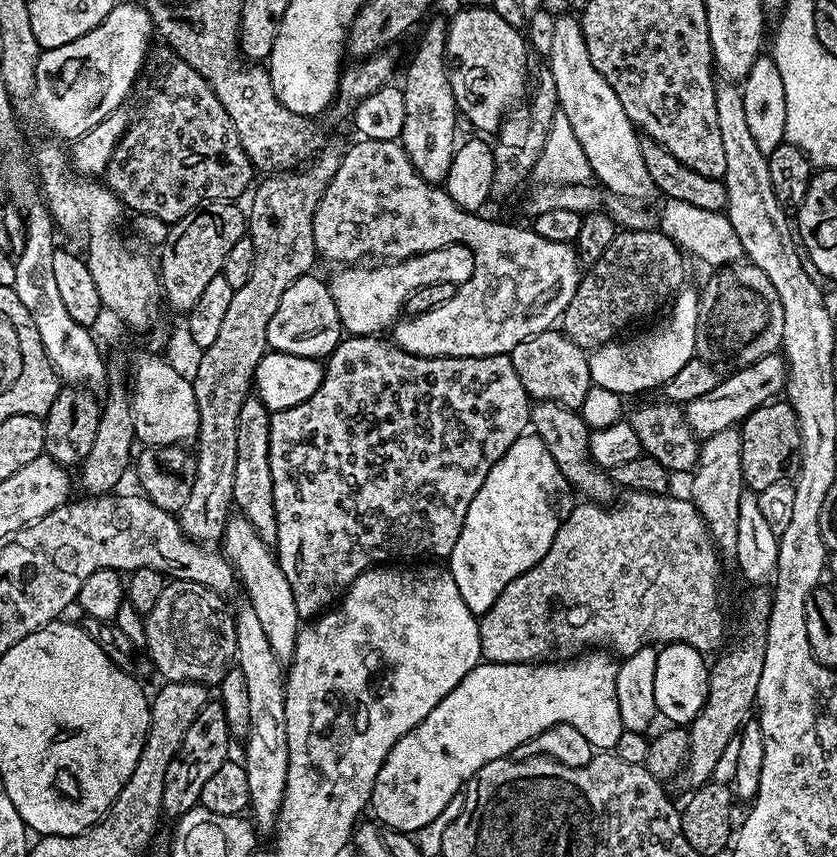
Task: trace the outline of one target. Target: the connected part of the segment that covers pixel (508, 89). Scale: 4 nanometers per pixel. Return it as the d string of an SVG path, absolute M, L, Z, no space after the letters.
M491 6L487 8L461 7L459 11L456 17L448 20L448 37L446 38L446 50L452 63L448 73L452 93L456 99L459 115L463 119L465 116L477 128L477 133L495 134L500 131L500 125L509 115L508 107L516 103L519 105L525 99L526 89L530 84L530 67L528 68L530 45L525 33L521 29L510 26Z

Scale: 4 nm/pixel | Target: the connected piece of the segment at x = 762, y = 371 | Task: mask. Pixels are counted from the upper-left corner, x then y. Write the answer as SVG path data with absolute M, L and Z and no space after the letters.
M780 354L764 356L758 362L735 369L733 376L725 375L714 390L702 394L702 398L694 398L683 405L684 422L697 438L705 438L718 434L718 430L735 428L756 408L762 407L779 397L786 388L786 365Z

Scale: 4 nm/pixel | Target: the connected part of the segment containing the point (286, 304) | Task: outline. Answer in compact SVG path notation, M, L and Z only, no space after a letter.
M309 274L298 278L294 286L282 294L282 302L278 302L278 310L274 310L274 318L270 318L268 346L271 351L282 354L294 354L302 358L320 360L340 345L342 329L338 318L338 306L334 306L331 287Z

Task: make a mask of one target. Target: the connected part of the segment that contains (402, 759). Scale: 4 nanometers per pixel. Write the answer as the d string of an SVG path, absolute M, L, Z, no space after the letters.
M576 658L571 662L561 663L564 664L561 668L556 664L552 664L553 662L537 662L535 664L490 664L481 662L477 664L475 668L470 670L470 674L466 674L466 678L462 678L462 682L458 682L458 686L454 690L450 690L450 694L446 694L446 698L442 698L442 702L438 702L438 706L434 706L434 710L430 710L430 714L426 714L426 718L417 728L406 733L392 747L390 754L386 758L386 762L382 762L382 770L378 770L378 774L376 775L372 799L370 801L370 812L373 812L377 816L375 819L384 828L393 828L396 832L416 834L420 828L432 822L434 818L438 818L442 810L446 808L446 804L455 795L462 792L462 789L468 783L468 779L478 770L482 770L482 766L486 766L486 762L494 762L495 760L511 757L513 750L519 744L526 742L530 738L534 738L538 734L542 734L547 728L555 724L569 724L570 726L574 726L574 730L582 730L582 735L586 737L586 742L590 742L593 749L615 749L618 738L624 733L625 729L619 718L618 702L615 701L613 689L610 687L610 668L608 672L608 664L604 660L588 661L584 659Z

